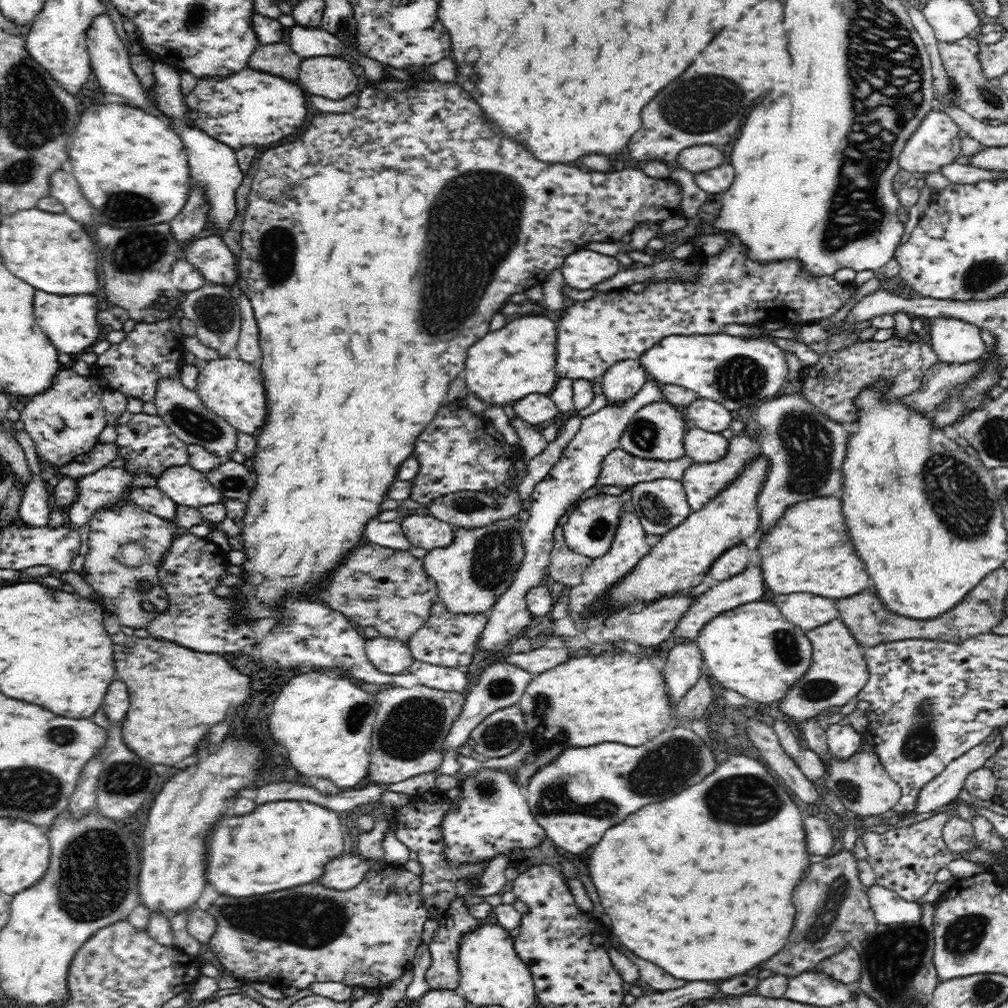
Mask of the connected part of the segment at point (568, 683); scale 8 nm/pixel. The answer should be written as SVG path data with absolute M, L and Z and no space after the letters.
M635 649L622 656L574 658L537 674L525 688L518 705L526 725L520 746L500 760L487 762L486 759L486 768L510 773L514 783L522 788L530 777L570 747L602 742L645 745L667 729L672 714L663 675L648 656L641 656Z

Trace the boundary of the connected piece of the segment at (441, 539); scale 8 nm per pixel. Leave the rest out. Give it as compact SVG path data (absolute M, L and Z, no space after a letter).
M408 515L402 520L401 530L408 541L426 551L446 548L454 544L455 527L432 515Z

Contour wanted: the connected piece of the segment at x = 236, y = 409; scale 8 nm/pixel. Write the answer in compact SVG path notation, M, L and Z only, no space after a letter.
M234 356L201 363L194 390L211 411L224 418L240 433L256 436L266 418L266 387L262 382L263 376L258 365Z

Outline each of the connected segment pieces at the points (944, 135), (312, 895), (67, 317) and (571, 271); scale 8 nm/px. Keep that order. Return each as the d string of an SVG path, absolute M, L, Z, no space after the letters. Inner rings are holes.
M931 111L918 124L914 134L909 136L908 142L902 148L898 156L899 166L912 174L939 171L941 167L953 164L954 158L962 154L958 132L960 132L960 127L947 113Z
M384 865L378 871L370 871L366 878L358 883L358 886L354 886L350 890L332 890L332 888L326 888L322 884L312 882L312 884L306 884L306 886L294 886L290 890L280 890L280 892L274 892L274 894L260 894L260 896L254 896L254 898L228 898L228 896L224 898L224 896L219 896L208 910L217 922L216 930L208 943L223 966L230 970L236 979L244 982L266 982L267 985L280 990L290 986L300 990L309 988L310 985L319 982L342 983L354 987L360 992L368 988L380 989L391 982L397 981L406 971L411 970L414 962L413 952L422 943L420 935L424 928L424 922L429 919L429 914L417 896L418 886L420 886L420 875L410 872L403 866ZM390 886L395 886L401 893L399 895L390 893Z
M36 290L34 295L34 313L40 328L46 333L50 342L60 353L76 355L91 351L100 338L102 324L98 324L98 298L90 294L76 294L76 296L58 296L46 294Z
M582 248L565 258L560 273L564 277L564 286L574 290L590 290L618 274L621 269L622 265L616 257Z

